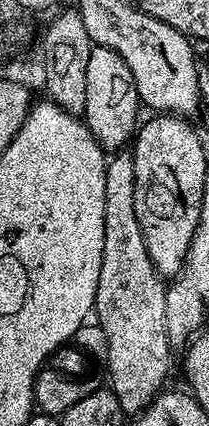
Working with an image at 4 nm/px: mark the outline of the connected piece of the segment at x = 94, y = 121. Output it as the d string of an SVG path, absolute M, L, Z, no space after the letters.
M93 46L90 61L86 64L86 108L82 121L94 136L94 140L105 152L123 151L133 141L138 129L136 117L139 116L140 110L142 111L142 103L138 96L138 88L134 84L134 75L130 72L126 60L122 60L122 56L118 56L118 52L110 48Z

